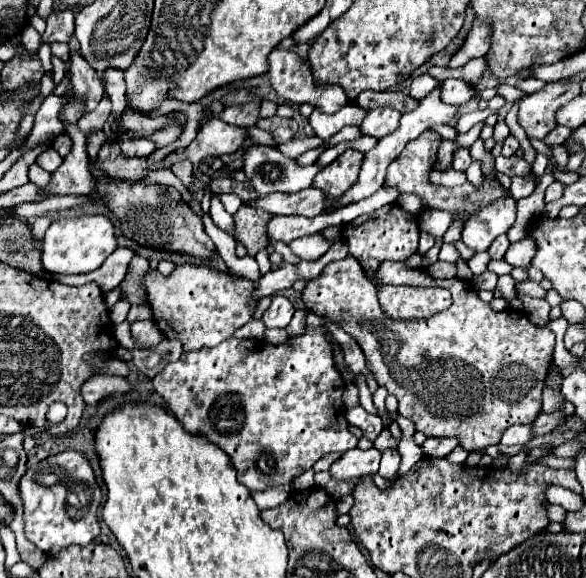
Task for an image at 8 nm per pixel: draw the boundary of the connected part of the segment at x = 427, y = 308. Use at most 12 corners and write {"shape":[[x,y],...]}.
{"shape":[[381,285],[391,319],[425,319],[451,305],[440,287]]}

